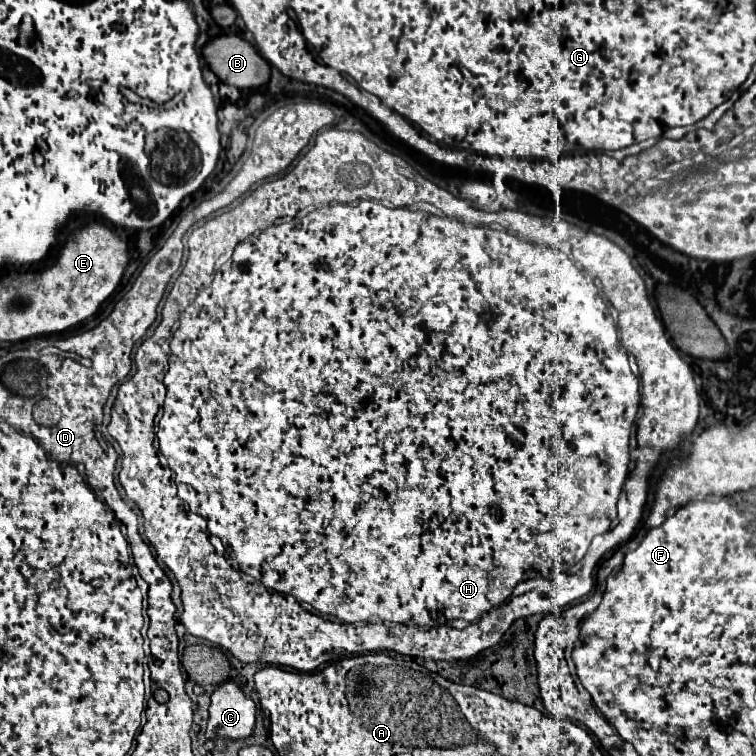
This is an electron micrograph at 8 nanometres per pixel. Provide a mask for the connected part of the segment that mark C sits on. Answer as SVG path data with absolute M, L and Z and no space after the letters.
M223 682L211 696L207 738L247 740L255 726L255 702L235 682Z

